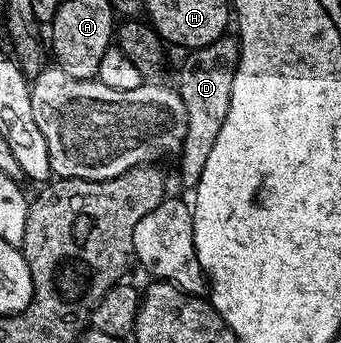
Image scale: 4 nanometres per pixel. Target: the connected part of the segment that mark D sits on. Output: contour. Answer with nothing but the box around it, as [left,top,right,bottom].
[178,36,240,188]

